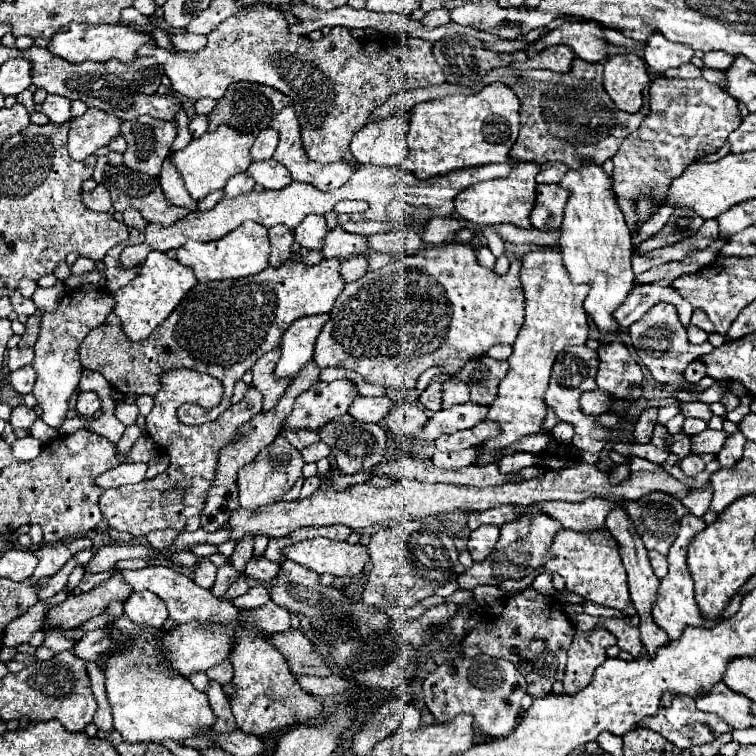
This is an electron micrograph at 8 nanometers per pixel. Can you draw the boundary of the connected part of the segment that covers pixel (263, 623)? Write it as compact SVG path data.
M272 600L266 602L266 606L254 610L254 612L244 612L246 622L252 626L254 632L262 630L268 634L276 632L288 632L290 630L290 612Z

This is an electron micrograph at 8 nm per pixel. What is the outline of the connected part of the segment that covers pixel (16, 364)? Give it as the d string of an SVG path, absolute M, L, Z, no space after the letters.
M12 348L8 352L8 368L12 372L30 364L32 364L32 348Z

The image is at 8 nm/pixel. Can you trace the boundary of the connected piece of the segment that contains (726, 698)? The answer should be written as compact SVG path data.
M716 684L710 696L696 700L696 708L720 716L732 728L752 728L754 722L754 714L750 710L752 700L738 692L732 692L726 684Z

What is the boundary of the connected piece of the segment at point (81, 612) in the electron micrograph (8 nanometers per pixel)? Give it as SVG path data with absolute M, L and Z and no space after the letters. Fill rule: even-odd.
M116 570L108 580L104 580L100 586L96 586L90 592L82 592L80 596L68 596L60 606L50 608L46 614L46 624L62 624L64 628L74 628L84 624L86 620L102 614L108 604L114 600L126 602L126 598L132 594L130 584L124 580L122 572Z

